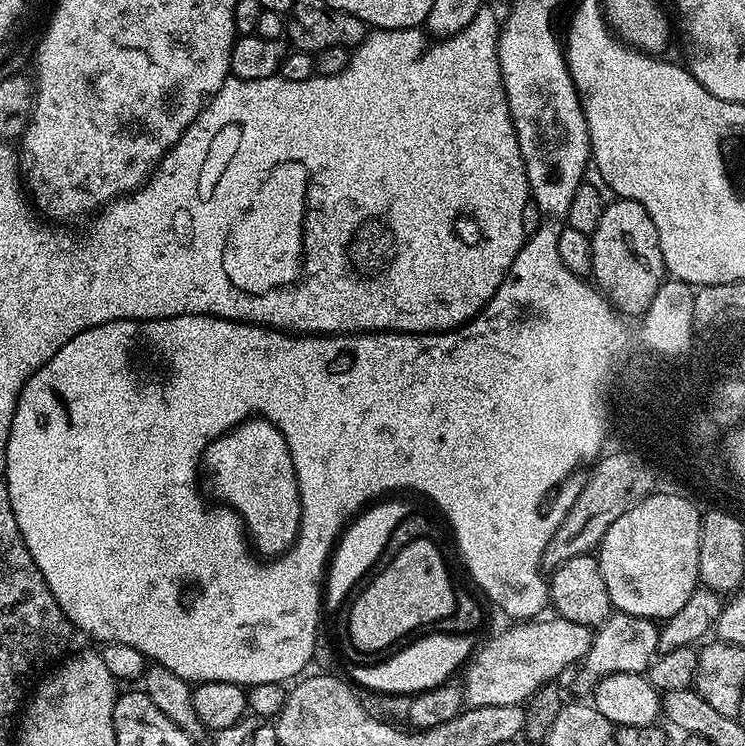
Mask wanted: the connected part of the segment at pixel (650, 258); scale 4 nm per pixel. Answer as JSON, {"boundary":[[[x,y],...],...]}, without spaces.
{"boundary":[[[613,199],[605,203],[602,218],[590,235],[591,279],[621,313],[629,317],[639,317],[654,302],[654,294],[658,294],[661,284],[666,279],[658,230],[654,230],[650,214],[646,214],[646,210],[638,202]]]}

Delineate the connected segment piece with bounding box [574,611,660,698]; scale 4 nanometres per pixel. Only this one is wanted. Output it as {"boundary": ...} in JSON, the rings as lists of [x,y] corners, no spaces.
{"boundary":[[[613,611],[609,619],[595,629],[588,655],[579,665],[574,687],[575,694],[580,695],[577,697],[587,697],[603,676],[612,676],[615,672],[647,673],[649,664],[657,655],[659,637],[657,621]]]}

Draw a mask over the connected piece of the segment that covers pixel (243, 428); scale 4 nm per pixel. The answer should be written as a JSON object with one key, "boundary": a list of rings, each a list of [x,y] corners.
{"boundary":[[[249,418],[219,436],[203,454],[202,472],[208,475],[208,488],[220,499],[217,501],[240,515],[251,547],[261,557],[275,558],[291,548],[300,529],[298,482],[286,438],[282,438],[280,431],[271,422],[263,418]]]}

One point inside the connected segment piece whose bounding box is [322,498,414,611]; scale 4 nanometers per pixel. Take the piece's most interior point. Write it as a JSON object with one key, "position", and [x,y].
{"position":[360,544]}

